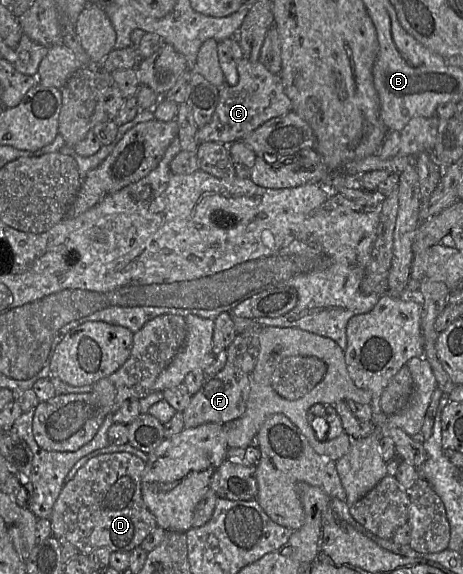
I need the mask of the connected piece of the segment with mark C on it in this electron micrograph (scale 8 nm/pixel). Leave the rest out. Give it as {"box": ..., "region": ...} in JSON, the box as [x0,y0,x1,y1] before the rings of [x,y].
{"box":[196,57,292,145],"region":[[[242,57],[237,63],[239,80],[236,85],[225,83],[219,88],[219,101],[209,123],[196,133],[198,143],[219,142],[229,145],[242,140],[271,118],[292,111],[292,103],[284,91],[280,74],[269,72],[264,65]]]}

